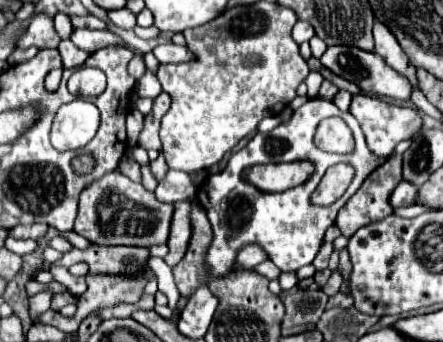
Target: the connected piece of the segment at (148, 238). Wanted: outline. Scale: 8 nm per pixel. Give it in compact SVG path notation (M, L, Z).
M110 172L80 194L78 218L74 232L99 245L160 246L166 244L172 224L174 204L160 202L154 192L132 182L120 172Z

